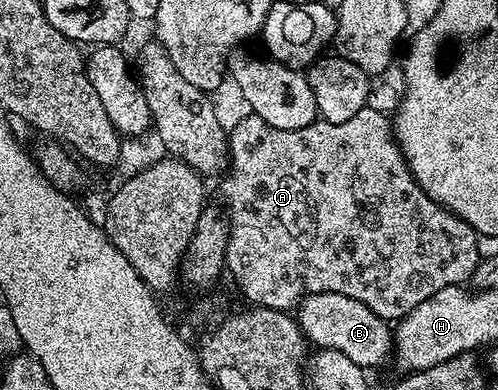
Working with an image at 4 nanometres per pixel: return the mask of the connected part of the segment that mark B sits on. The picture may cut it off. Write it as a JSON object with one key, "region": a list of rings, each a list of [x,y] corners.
{"region":[[[310,293],[301,298],[295,309],[295,320],[301,332],[317,349],[343,351],[351,363],[362,369],[372,370],[372,365],[381,365],[390,360],[393,352],[393,329],[375,311],[371,311],[359,299],[351,299],[338,293]]]}

